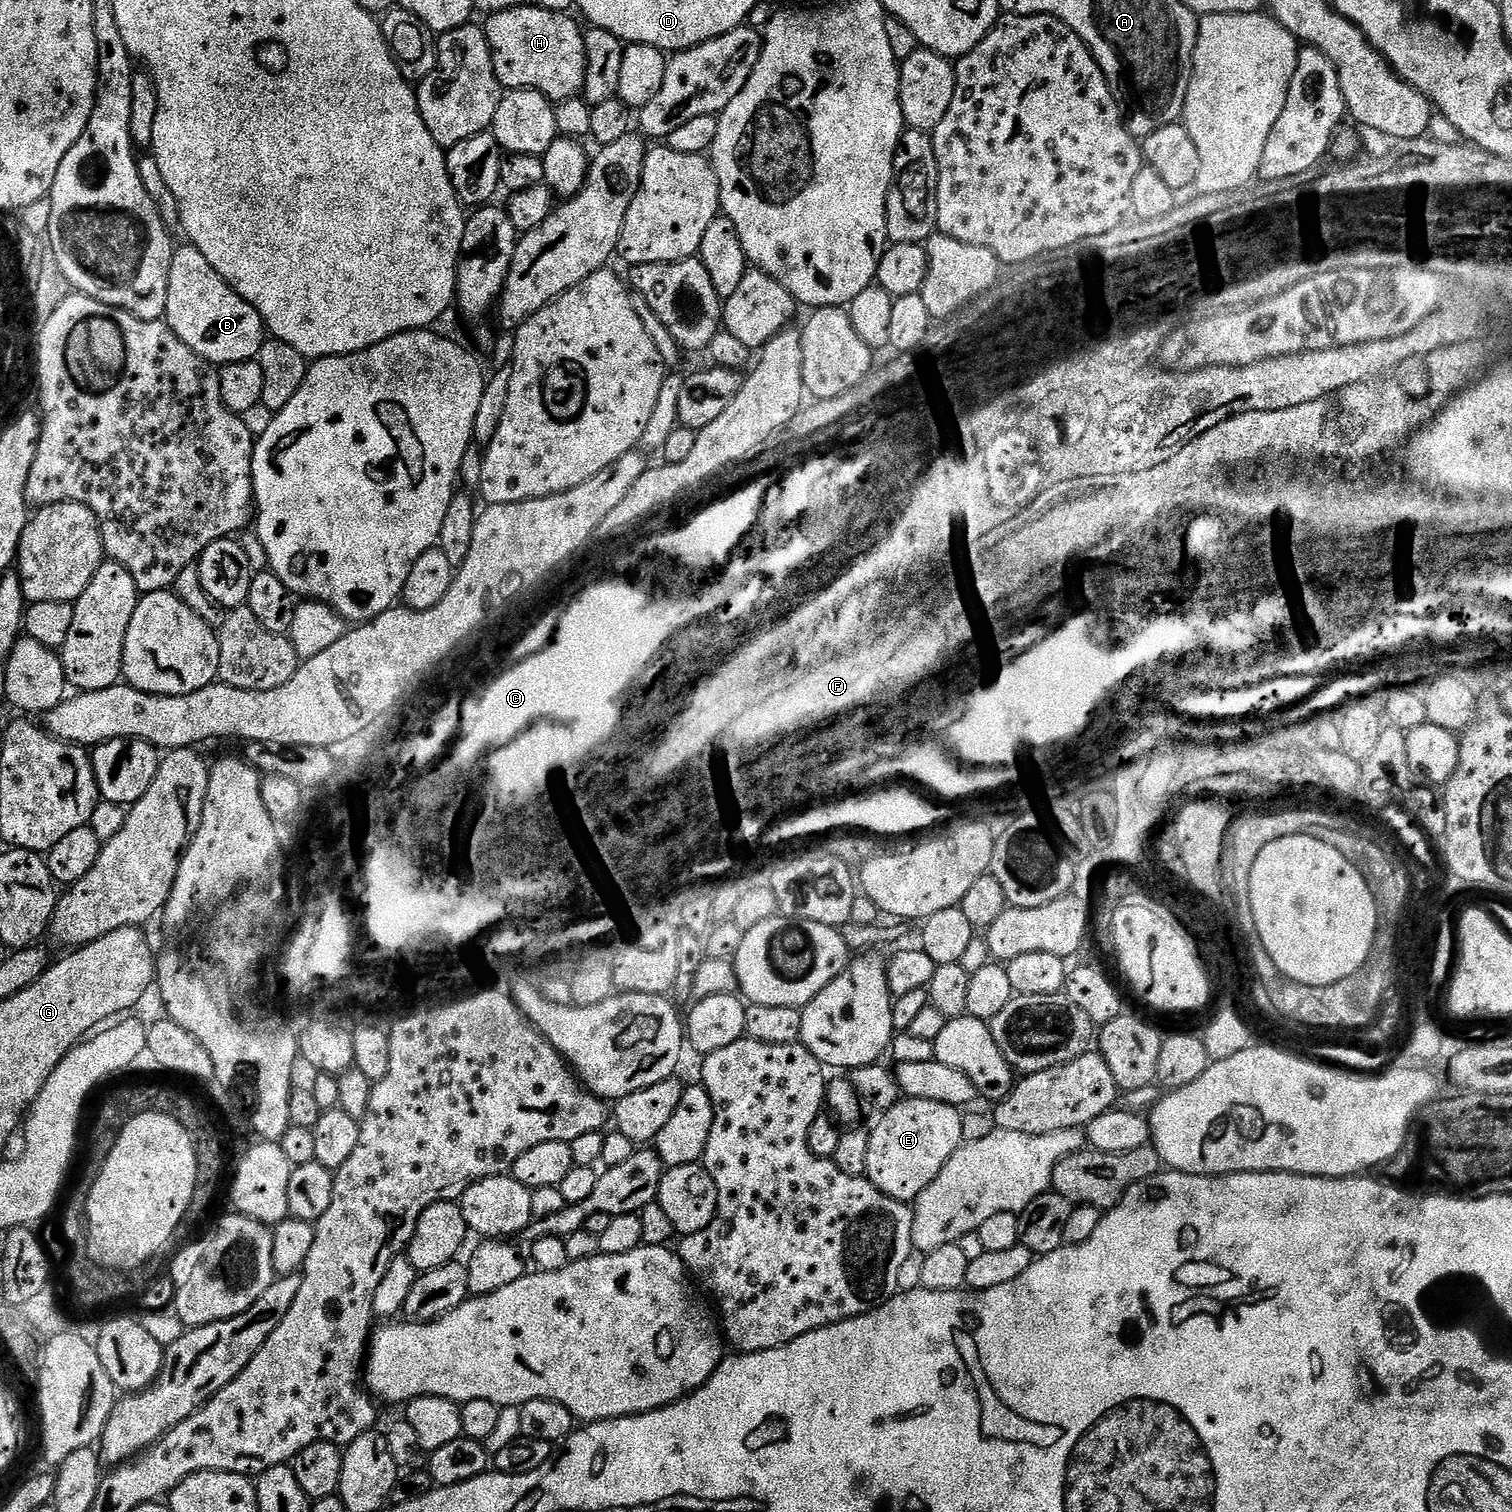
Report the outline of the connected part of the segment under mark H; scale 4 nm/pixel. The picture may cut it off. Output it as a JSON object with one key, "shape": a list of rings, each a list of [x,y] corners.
{"shape":[[[511,8],[487,17],[488,24],[483,25],[483,30],[501,89],[533,88],[553,102],[570,100],[583,93],[584,32],[570,17],[568,12],[551,12],[545,8]]]}

